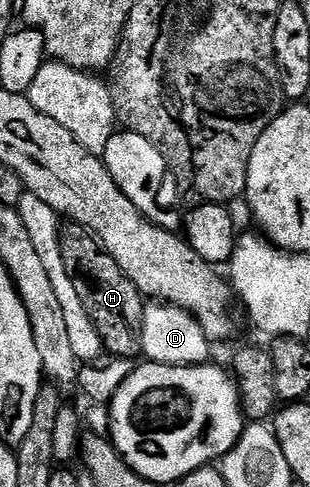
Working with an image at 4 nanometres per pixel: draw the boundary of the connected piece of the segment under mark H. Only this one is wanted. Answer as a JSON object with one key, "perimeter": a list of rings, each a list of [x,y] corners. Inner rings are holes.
{"perimeter":[[[68,222],[60,233],[60,243],[66,272],[72,275],[74,288],[100,333],[104,352],[117,359],[134,360],[143,349],[144,295],[121,273],[121,265],[113,261],[88,227]]]}

